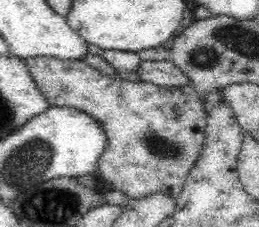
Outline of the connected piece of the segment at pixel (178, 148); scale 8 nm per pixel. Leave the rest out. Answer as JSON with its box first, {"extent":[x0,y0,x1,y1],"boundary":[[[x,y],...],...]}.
{"extent":[21,56,209,202],"boundary":[[[34,56],[21,58],[36,89],[50,106],[72,107],[87,113],[100,125],[106,145],[97,157],[94,177],[98,184],[107,183],[111,190],[120,191],[132,199],[144,199],[154,193],[163,193],[174,202],[180,197],[188,173],[206,143],[206,126],[209,112],[194,87],[189,83],[181,86],[158,87],[142,80],[130,81],[103,74],[83,60],[63,60],[56,57]]]}

